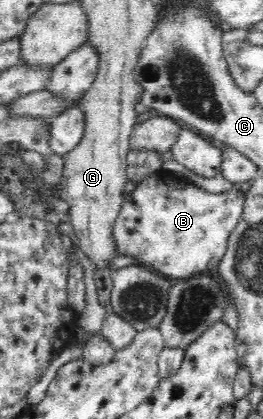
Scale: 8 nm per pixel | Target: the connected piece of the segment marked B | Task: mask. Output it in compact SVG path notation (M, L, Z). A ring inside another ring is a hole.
M159 169L141 180L135 189L124 196L123 204L112 224L111 236L115 243L116 254L130 256L144 269L154 271L163 277L176 281L191 276L199 276L209 270L215 270L224 255L231 231L236 227L243 212L246 193L239 187L229 192L212 194L206 192L170 171Z

